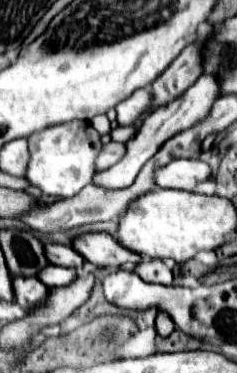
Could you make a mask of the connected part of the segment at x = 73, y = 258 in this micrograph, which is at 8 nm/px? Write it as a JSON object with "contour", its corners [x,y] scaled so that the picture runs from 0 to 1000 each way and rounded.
{"contour":[[[198,651],[190,657],[190,673],[198,673],[198,694],[215,694],[215,705],[224,710],[249,710],[249,716],[342,721],[350,705],[359,705],[359,694],[308,662],[283,662],[283,657]]]}

